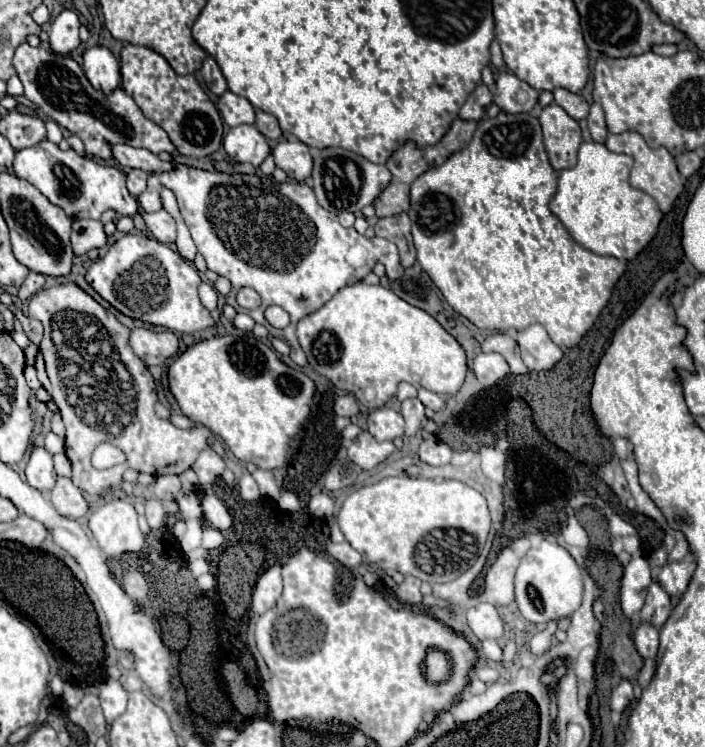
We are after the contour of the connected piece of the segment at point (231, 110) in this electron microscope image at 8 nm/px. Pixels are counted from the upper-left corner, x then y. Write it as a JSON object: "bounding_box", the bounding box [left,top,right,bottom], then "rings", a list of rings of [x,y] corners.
{"bounding_box":[218,90,256,126],"rings":[[[226,90],[218,100],[218,110],[228,126],[240,126],[240,124],[254,124],[256,114],[254,106],[244,98],[230,90]]]}

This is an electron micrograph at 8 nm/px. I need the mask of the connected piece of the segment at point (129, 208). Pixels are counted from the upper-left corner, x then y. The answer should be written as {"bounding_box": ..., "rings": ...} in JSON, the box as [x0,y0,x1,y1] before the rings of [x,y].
{"bounding_box":[12,140,138,220],"rings":[[[48,140],[40,142],[38,146],[18,150],[12,168],[18,178],[24,178],[30,184],[34,184],[52,204],[62,208],[66,216],[72,220],[80,220],[80,218],[98,220],[106,210],[114,210],[120,216],[138,214],[138,202],[126,190],[124,172],[102,160],[94,160],[90,156],[82,158],[74,150],[64,152]]]}

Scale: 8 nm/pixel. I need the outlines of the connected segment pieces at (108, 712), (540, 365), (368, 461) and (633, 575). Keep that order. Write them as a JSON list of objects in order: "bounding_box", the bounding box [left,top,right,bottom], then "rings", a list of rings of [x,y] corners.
[{"bounding_box":[98,680,128,724],"rings":[[[106,680],[100,684],[100,694],[98,694],[104,710],[104,718],[110,724],[114,718],[118,718],[128,704],[128,692],[122,688],[118,680]]]},{"bounding_box":[516,324,562,370],"rings":[[[540,324],[520,330],[516,334],[516,342],[528,370],[550,370],[562,358],[562,350],[550,340],[548,332]]]},{"bounding_box":[348,430,396,470],"rings":[[[364,430],[358,434],[358,438],[350,442],[348,456],[362,470],[372,470],[380,462],[384,462],[394,450],[396,446],[392,442],[378,442],[368,430]]]},{"bounding_box":[620,556,652,618],"rings":[[[642,556],[632,558],[624,568],[622,586],[620,586],[620,606],[628,618],[636,616],[644,606],[648,584],[652,584],[648,560]]]}]

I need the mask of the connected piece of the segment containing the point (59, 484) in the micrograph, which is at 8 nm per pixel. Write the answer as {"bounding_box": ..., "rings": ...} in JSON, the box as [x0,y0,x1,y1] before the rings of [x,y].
{"bounding_box":[50,476,90,518],"rings":[[[60,476],[56,480],[56,486],[50,492],[50,500],[58,508],[58,512],[68,518],[82,518],[90,510],[82,492],[72,484],[70,478]]]}

